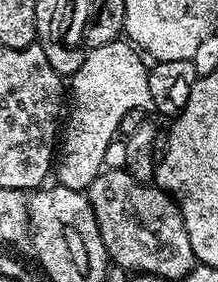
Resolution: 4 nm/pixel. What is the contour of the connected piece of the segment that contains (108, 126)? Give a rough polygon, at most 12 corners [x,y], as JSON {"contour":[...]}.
{"contour":[[122,38],[70,80],[57,185],[87,191],[129,110],[152,108],[149,67]]}

